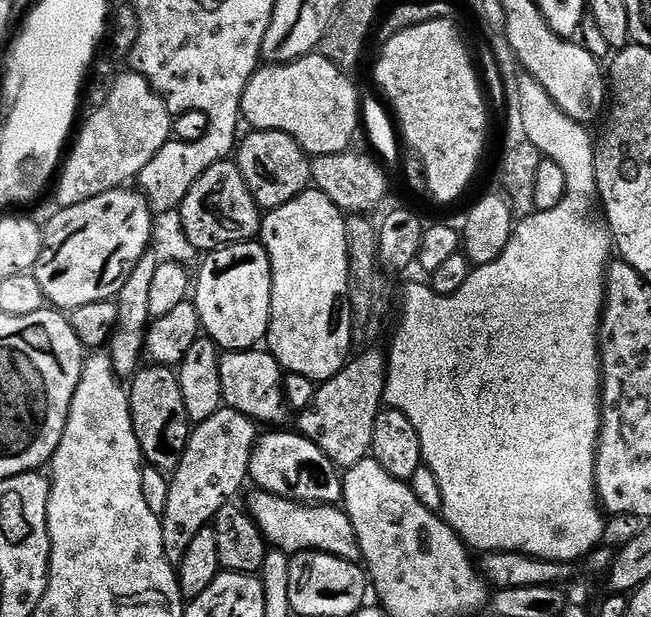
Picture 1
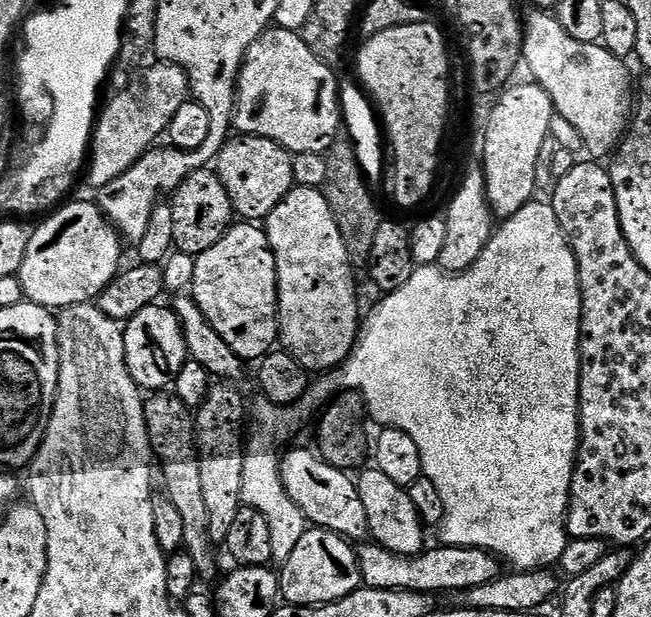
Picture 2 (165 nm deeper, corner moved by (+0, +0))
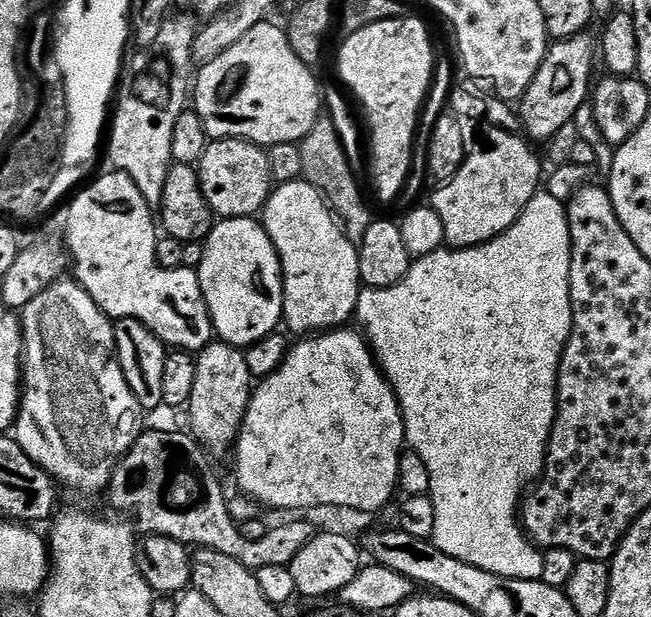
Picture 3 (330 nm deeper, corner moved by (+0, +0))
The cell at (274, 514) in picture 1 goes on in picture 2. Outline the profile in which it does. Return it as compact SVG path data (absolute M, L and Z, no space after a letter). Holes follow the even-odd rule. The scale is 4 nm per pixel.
M361 543L356 548L356 557L360 563L363 587L395 592L451 594L465 592L474 586L482 586L485 582L494 582L494 578L502 575L501 561L492 552L481 548L459 548L453 544L444 544L439 547L429 547L417 556L399 556L386 550L381 544Z

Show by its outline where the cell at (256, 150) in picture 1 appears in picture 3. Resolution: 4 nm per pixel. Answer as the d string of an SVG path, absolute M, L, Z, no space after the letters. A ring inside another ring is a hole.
M212 140L200 158L198 171L202 194L206 198L210 210L217 217L225 220L233 220L243 216L252 218L263 213L264 203L272 195L274 181L270 170L270 162L268 161L268 153L261 145L252 144L248 140Z

